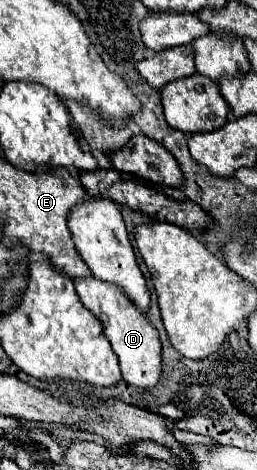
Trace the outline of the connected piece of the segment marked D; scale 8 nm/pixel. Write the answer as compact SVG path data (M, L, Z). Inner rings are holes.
M90 276L90 278L76 278L74 286L76 286L76 292L78 292L82 304L88 310L92 310L92 314L96 314L96 318L102 322L104 334L110 340L112 350L116 352L116 356L120 360L122 378L136 388L156 386L160 380L160 366L162 366L160 340L158 340L158 332L150 324L148 316L142 314L142 310L138 310L136 304L132 304L132 300L124 292L120 292L120 286L116 286L116 284L100 282L98 278Z

